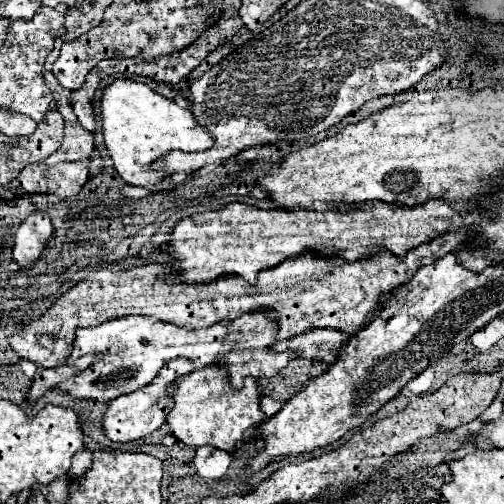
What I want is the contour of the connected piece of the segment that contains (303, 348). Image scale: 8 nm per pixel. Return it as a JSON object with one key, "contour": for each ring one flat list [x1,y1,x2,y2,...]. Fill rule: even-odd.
{"contour":[[310,328,302,334,296,334,288,340,280,340,274,344,274,350,298,350,302,358,314,358,314,360,326,360,334,362,338,358,338,352,342,350,344,342,348,342,350,334,342,330,332,330,332,328]]}

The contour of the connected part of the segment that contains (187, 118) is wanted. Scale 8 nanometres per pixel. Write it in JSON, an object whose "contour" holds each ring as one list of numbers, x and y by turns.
{"contour":[[118,78,108,84,100,98,100,118,102,118,102,136,108,148,108,154,114,162,114,170,128,184,146,186,152,192,162,192,162,174,152,172,150,164,164,156,170,150,198,152,212,146,210,134,196,124,190,110,180,108,176,102,160,96,142,82,128,78]]}

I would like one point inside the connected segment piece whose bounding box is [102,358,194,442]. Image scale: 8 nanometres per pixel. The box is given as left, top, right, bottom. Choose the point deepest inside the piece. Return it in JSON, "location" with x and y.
{"location":[130,417]}

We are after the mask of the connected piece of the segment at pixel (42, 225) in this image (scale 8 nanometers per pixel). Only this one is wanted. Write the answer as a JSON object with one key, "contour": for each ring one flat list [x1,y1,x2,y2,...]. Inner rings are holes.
{"contour":[[36,210,32,214,28,214,22,224,18,226,16,232,16,244,12,248,12,258,24,266,30,268,44,250,46,240,52,236,52,222,48,212,44,210]]}

